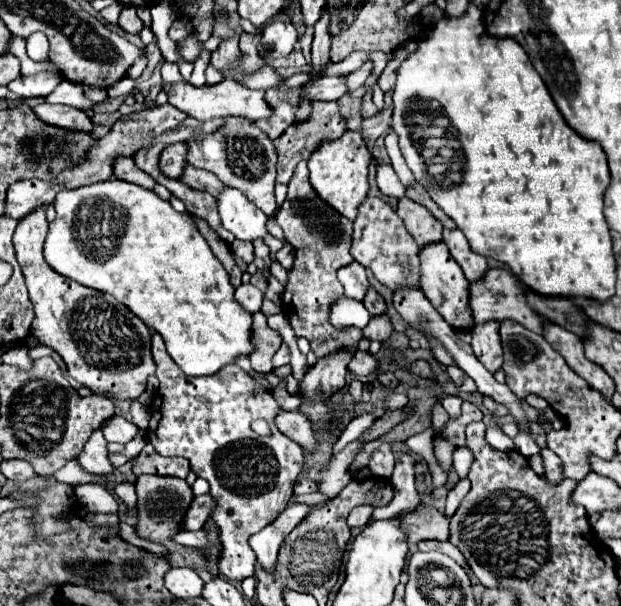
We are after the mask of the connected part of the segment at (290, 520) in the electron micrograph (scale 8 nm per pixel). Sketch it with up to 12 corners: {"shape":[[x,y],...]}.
{"shape":[[289,504],[249,544],[273,572],[285,536],[309,514],[309,504]]}

